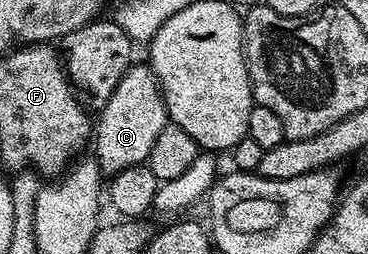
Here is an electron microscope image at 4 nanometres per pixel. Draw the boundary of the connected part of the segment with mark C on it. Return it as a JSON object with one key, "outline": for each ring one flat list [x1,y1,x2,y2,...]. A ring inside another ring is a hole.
{"outline":[[132,63,102,108,103,113,99,120,97,116,93,128,93,159,98,164,100,173,114,174,134,164,144,163,149,150,153,150,153,142,157,142,157,134,161,134,169,122,159,82,151,73,150,67,146,63]]}

